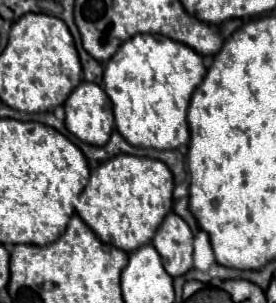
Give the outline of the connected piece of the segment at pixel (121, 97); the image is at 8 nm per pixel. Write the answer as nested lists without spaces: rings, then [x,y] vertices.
[[[136,34],[126,40],[104,70],[104,90],[112,100],[118,132],[134,146],[166,150],[188,144],[186,110],[204,74],[202,56],[182,42],[160,34]]]

